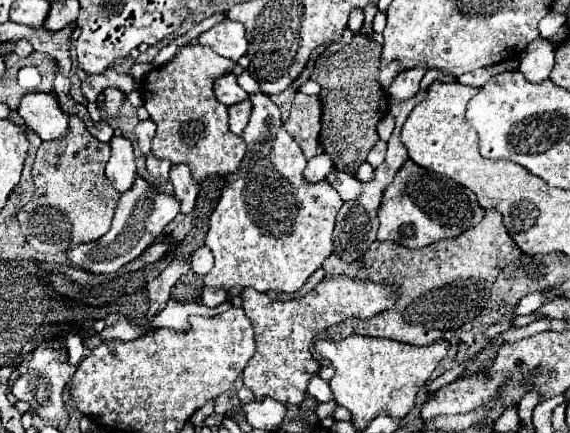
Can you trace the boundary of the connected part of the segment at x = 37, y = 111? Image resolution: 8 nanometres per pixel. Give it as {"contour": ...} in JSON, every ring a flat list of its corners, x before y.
{"contour":[[26,92,18,106,18,114,24,118,26,126,42,140,54,140,66,134,68,114,64,114,54,98,46,92]]}

